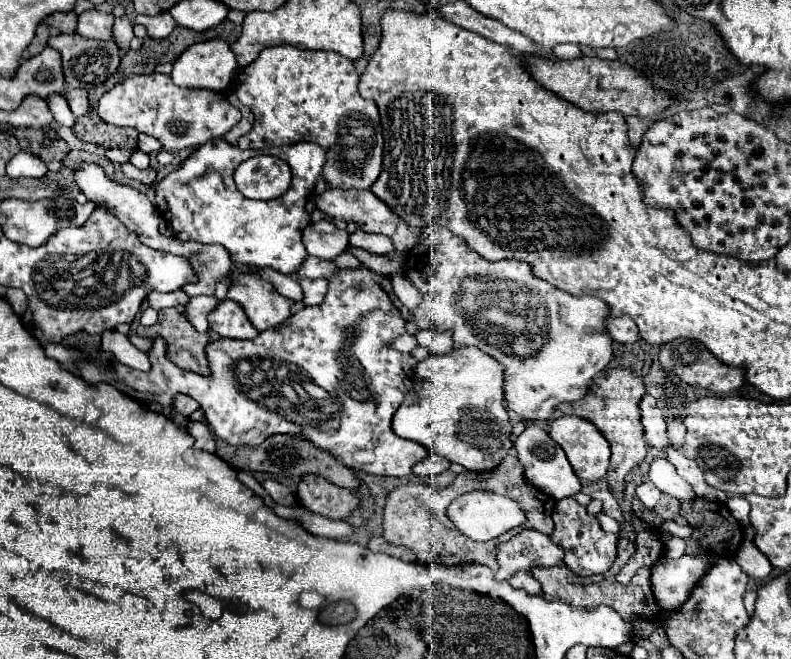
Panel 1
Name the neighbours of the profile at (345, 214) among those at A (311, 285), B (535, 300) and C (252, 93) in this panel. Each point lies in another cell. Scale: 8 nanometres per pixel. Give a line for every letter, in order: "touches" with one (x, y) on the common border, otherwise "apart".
A: apart
B: touches (416, 243)
C: touches (347, 189)

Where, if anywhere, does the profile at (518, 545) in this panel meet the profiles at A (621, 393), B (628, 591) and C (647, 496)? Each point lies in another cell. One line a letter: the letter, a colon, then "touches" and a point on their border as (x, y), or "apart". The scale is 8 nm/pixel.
A: apart
B: touches (546, 567)
C: apart

